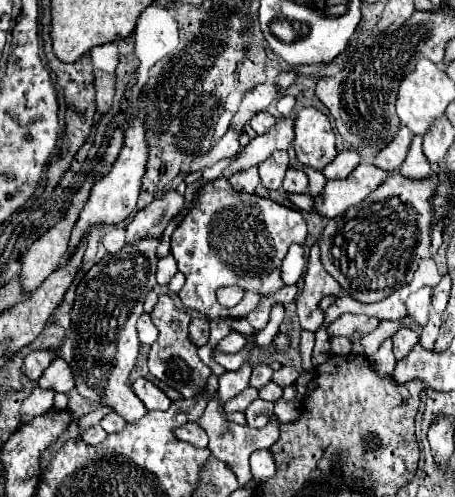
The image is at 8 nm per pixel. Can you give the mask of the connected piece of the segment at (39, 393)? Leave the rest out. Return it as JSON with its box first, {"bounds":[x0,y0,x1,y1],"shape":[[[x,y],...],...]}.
{"bounds":[23,387,55,417],"shape":[[[35,387],[31,397],[27,397],[27,401],[23,403],[23,415],[25,417],[35,417],[35,415],[45,413],[47,409],[53,407],[53,397],[55,397],[53,389]]]}

